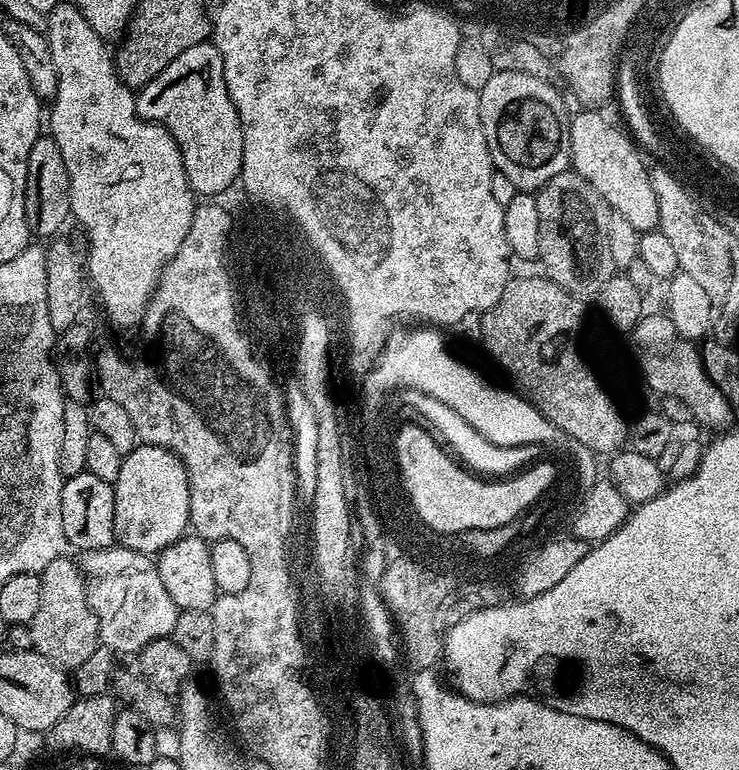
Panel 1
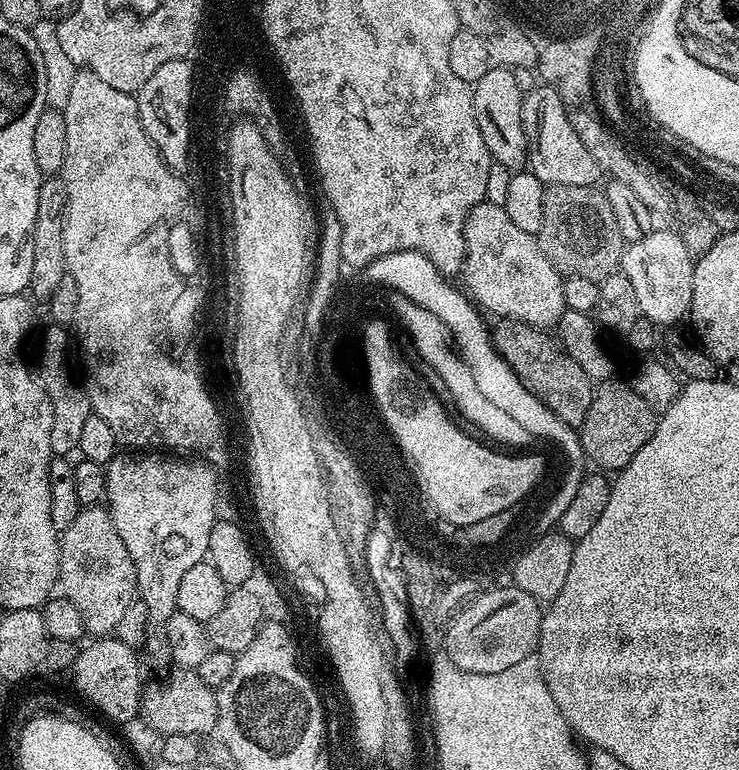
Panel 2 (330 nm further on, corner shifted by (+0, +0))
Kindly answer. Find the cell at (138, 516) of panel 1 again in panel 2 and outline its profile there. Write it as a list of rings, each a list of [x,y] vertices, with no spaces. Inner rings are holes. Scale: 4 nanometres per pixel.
[[[130,452],[119,453],[106,466],[105,472],[107,474],[107,497],[106,504],[109,509],[109,515],[115,524],[115,529],[118,530],[119,537],[122,538],[123,545],[130,553],[131,561],[134,562],[137,582],[137,595],[145,606],[147,606],[147,628],[142,650],[144,653],[147,665],[149,664],[156,670],[161,672],[169,671],[173,667],[173,647],[170,646],[169,628],[167,626],[170,618],[178,610],[176,607],[178,596],[178,585],[182,582],[182,577],[186,574],[190,567],[201,563],[206,557],[209,548],[210,530],[213,529],[214,524],[218,519],[216,513],[216,498],[217,490],[220,487],[218,482],[218,475],[213,468],[202,460],[194,458],[186,458],[190,460],[178,460],[176,458],[166,458],[164,454],[133,454]]]

